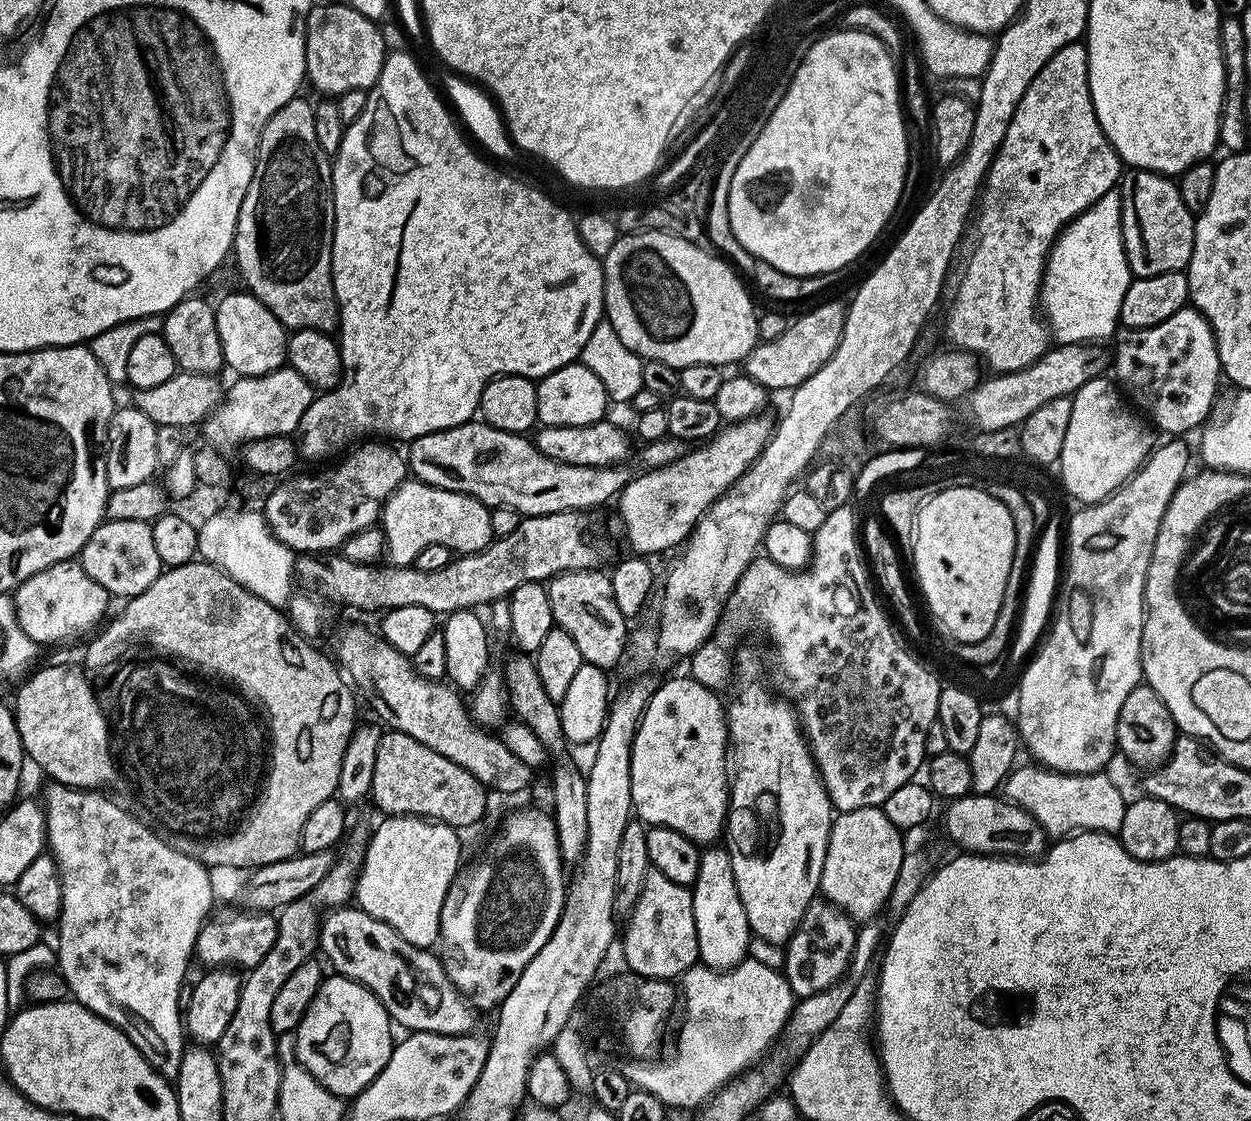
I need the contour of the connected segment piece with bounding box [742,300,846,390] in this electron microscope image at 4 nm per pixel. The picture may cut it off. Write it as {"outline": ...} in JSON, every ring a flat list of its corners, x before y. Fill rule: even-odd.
{"outline":[[828,300,825,304,810,309,805,316,793,319,788,329,778,334,778,338,757,343,751,354,743,360,743,371,750,378,754,378,754,382,769,390,797,388,834,354,842,338,845,311,845,305,843,303,840,305,836,300]]}

